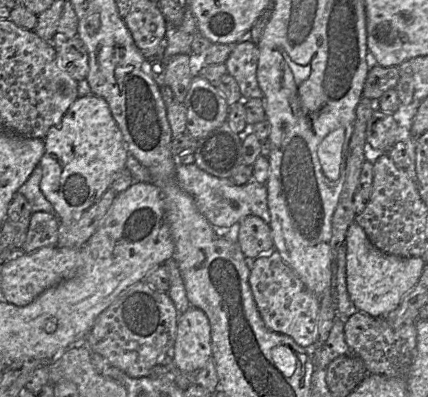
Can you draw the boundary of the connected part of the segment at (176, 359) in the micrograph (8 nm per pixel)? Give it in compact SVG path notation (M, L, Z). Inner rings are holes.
M197 307L189 309L178 318L177 333L172 347L172 368L179 372L195 374L212 358L211 327L205 312Z

